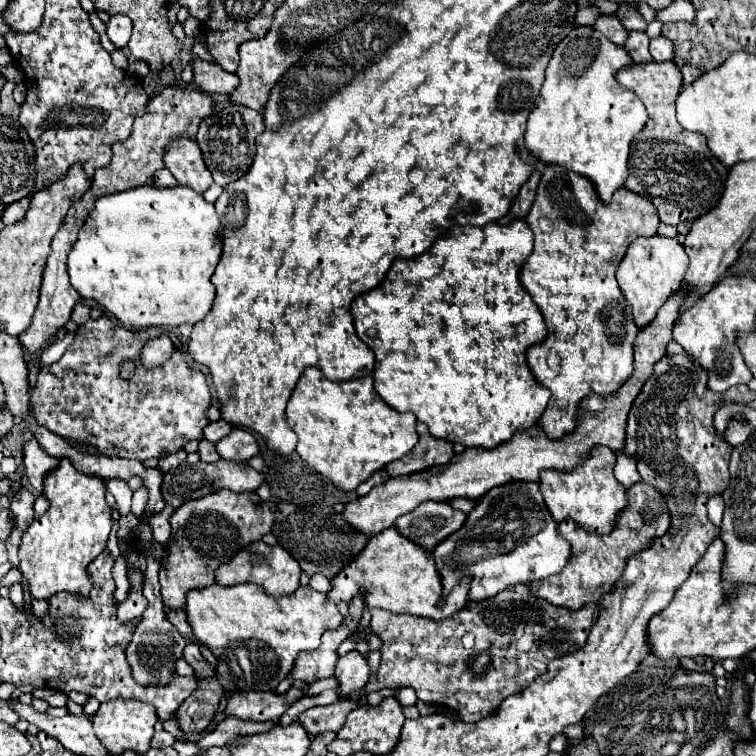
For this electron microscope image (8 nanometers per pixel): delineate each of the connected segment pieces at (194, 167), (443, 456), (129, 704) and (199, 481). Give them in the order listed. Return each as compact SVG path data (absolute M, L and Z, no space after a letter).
M178 139L168 145L164 153L166 169L176 177L178 185L204 193L212 183L212 173L202 159L202 151L194 140Z
M418 423L416 429L418 429L418 435L420 435L416 447L410 453L406 453L402 459L386 465L386 471L388 471L390 477L408 475L412 471L418 473L418 471L430 469L434 465L444 465L452 459L452 455L454 455L452 443L432 437L424 423Z
M134 699L106 701L100 705L98 713L92 717L96 737L112 755L120 755L120 751L128 751L128 749L136 753L146 753L150 749L150 739L154 735L156 721L158 721L158 715L156 715L154 705L134 701Z
M220 459L218 463L204 463L204 461L198 461L196 465L180 465L180 467L174 467L170 469L166 475L164 475L164 483L162 483L162 497L168 505L172 505L174 509L180 507L184 501L190 501L190 499L200 499L200 497L206 497L210 493L214 493L216 489L230 489L230 491L256 491L262 483L266 483L266 477L252 469L248 463L236 463L236 461L226 461L226 459Z

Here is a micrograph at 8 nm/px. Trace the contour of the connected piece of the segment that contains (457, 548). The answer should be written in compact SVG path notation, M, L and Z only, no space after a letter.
M512 481L484 493L466 515L464 525L434 547L432 557L442 577L442 597L448 597L462 577L470 577L468 603L480 603L516 583L560 573L570 557L570 545L556 533L556 521L544 505L538 483Z

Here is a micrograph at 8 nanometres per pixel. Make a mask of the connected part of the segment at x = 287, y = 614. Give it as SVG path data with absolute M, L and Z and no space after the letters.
M242 583L238 587L218 587L212 585L208 589L194 589L186 595L186 613L188 623L194 631L194 637L206 645L218 659L216 673L220 681L232 689L256 689L256 691L274 691L278 683L290 673L296 657L302 651L314 651L320 647L320 637L324 631L340 627L342 615L336 605L324 601L324 593L314 591L310 585L300 585L292 595L274 599L268 597L258 585Z

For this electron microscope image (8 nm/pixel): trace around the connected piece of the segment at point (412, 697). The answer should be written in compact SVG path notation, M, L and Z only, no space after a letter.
M398 687L394 689L394 697L406 707L406 705L416 705L418 697L416 697L416 691L412 687Z

